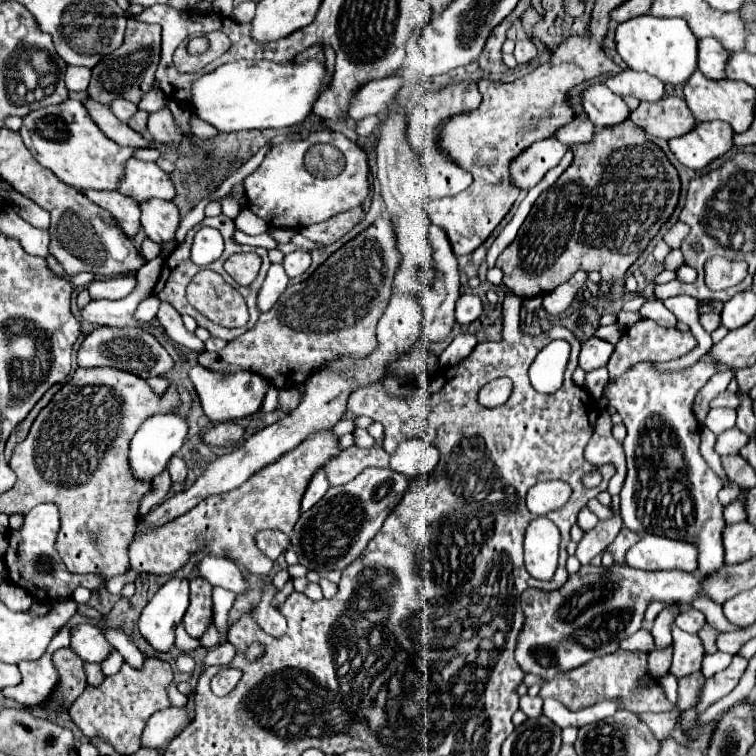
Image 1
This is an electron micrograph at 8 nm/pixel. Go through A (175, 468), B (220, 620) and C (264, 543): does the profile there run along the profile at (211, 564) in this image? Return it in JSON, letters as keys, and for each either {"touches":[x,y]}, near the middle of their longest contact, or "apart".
{"A":"apart","B":{"touches":[225,588]},"C":"apart"}

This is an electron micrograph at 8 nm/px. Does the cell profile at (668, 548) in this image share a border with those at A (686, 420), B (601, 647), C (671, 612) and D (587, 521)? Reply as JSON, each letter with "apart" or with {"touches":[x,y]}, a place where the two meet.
{"A":{"touches":[677,539]},"B":{"touches":[658,570]},"C":"apart","D":"apart"}

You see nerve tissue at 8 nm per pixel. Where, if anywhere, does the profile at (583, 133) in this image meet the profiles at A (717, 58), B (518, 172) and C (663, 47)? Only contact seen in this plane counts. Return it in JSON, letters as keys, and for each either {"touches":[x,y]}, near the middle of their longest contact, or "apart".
{"A":"apart","B":{"touches":[561,142]},"C":"apart"}

